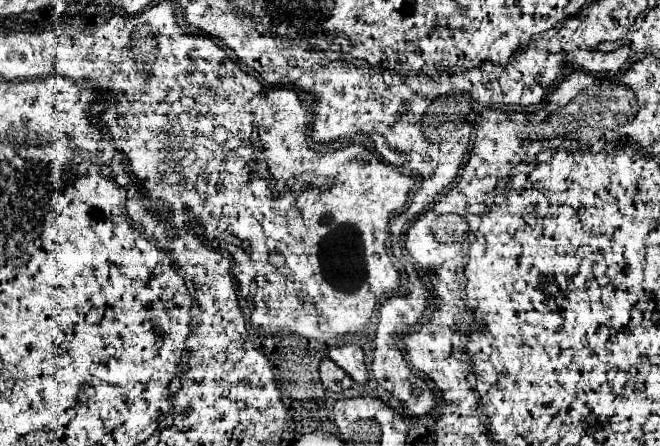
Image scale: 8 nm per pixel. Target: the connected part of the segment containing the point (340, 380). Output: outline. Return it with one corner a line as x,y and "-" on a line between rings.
321,361
321,367
319,367
319,375
321,375
321,383
327,391
345,391
349,387
353,387
353,379
343,373
335,363
329,363
329,361

